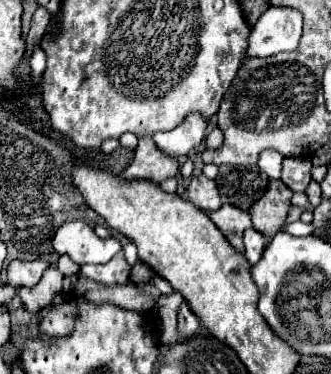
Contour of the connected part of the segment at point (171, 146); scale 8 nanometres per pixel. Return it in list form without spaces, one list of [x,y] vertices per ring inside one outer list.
[[[192,115],[186,123],[178,125],[174,131],[154,135],[152,141],[164,155],[180,159],[202,143],[204,131],[206,131],[206,121],[198,119],[198,115]]]

